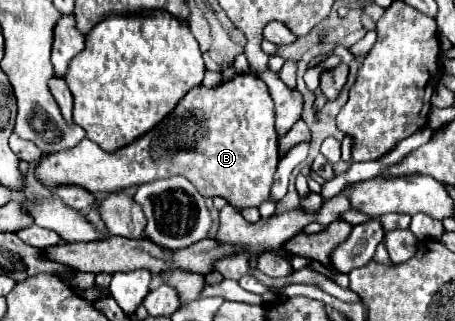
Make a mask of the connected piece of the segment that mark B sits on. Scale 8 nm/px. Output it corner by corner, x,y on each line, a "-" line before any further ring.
236,75
216,89
200,85
188,91
172,115
140,141
116,153
106,153
90,139
84,139
68,151
40,157
36,179
50,191
60,185
76,185
98,195
182,175
200,195
224,197
230,205
244,209
258,207
270,195
278,161
274,101
268,87
254,75

